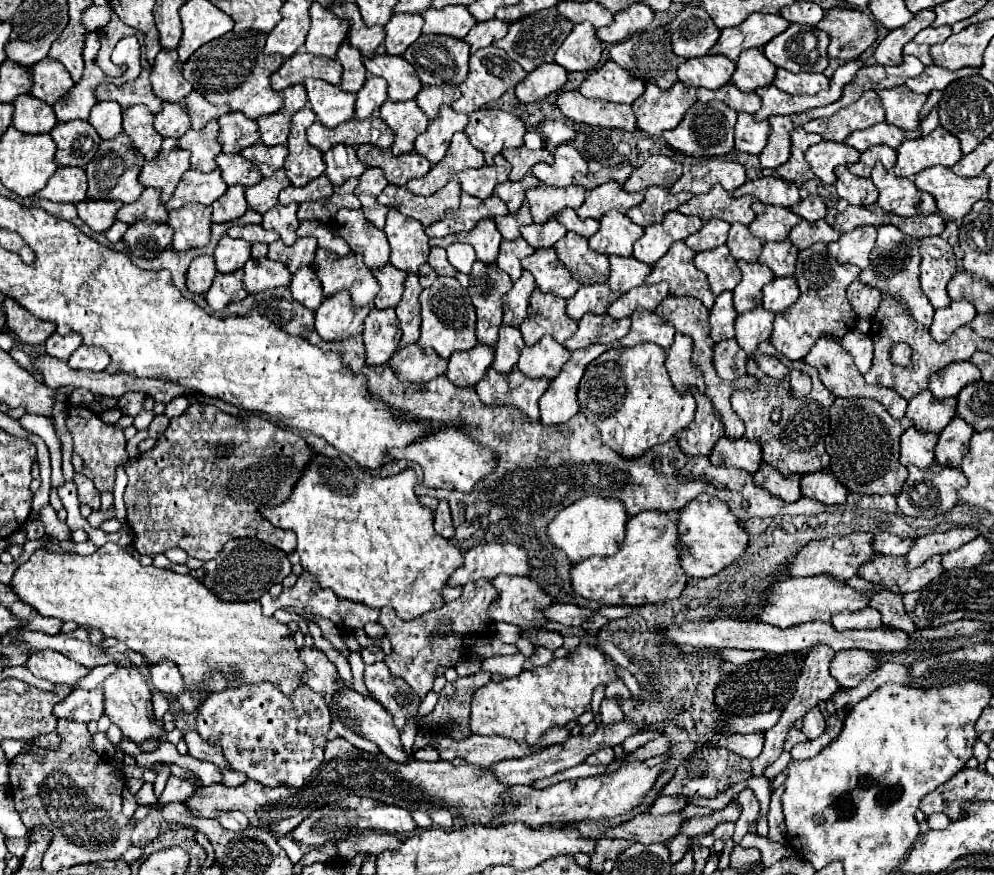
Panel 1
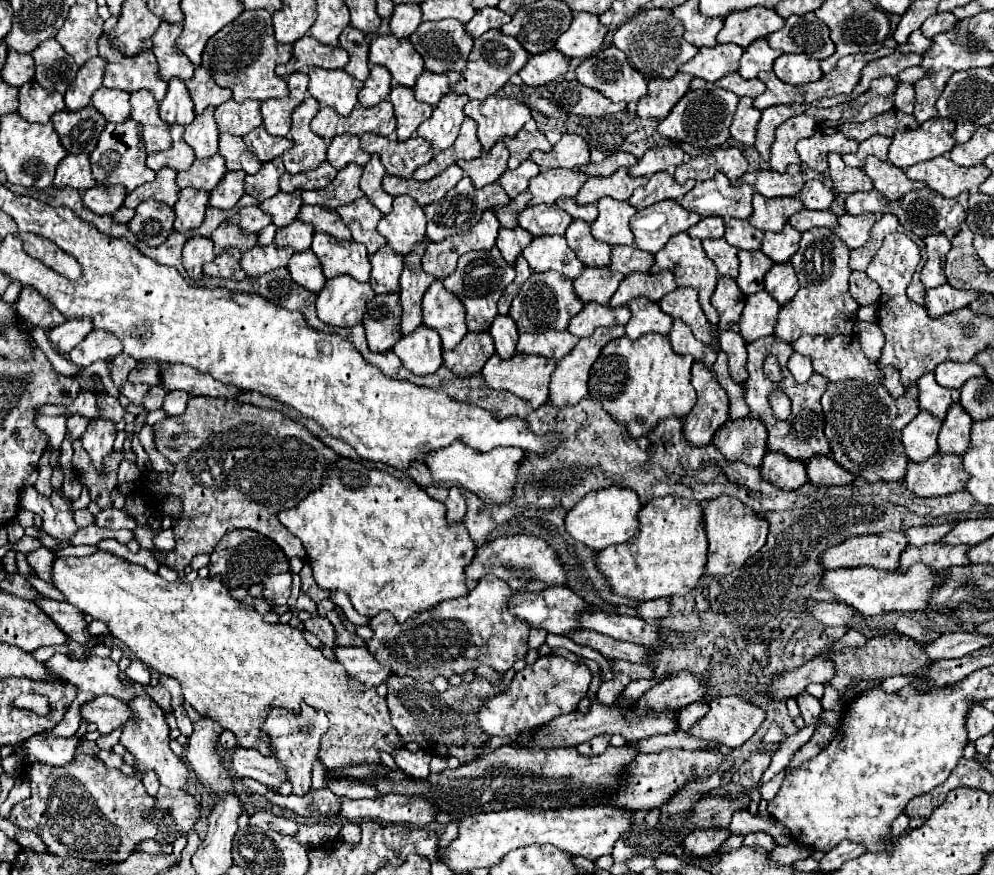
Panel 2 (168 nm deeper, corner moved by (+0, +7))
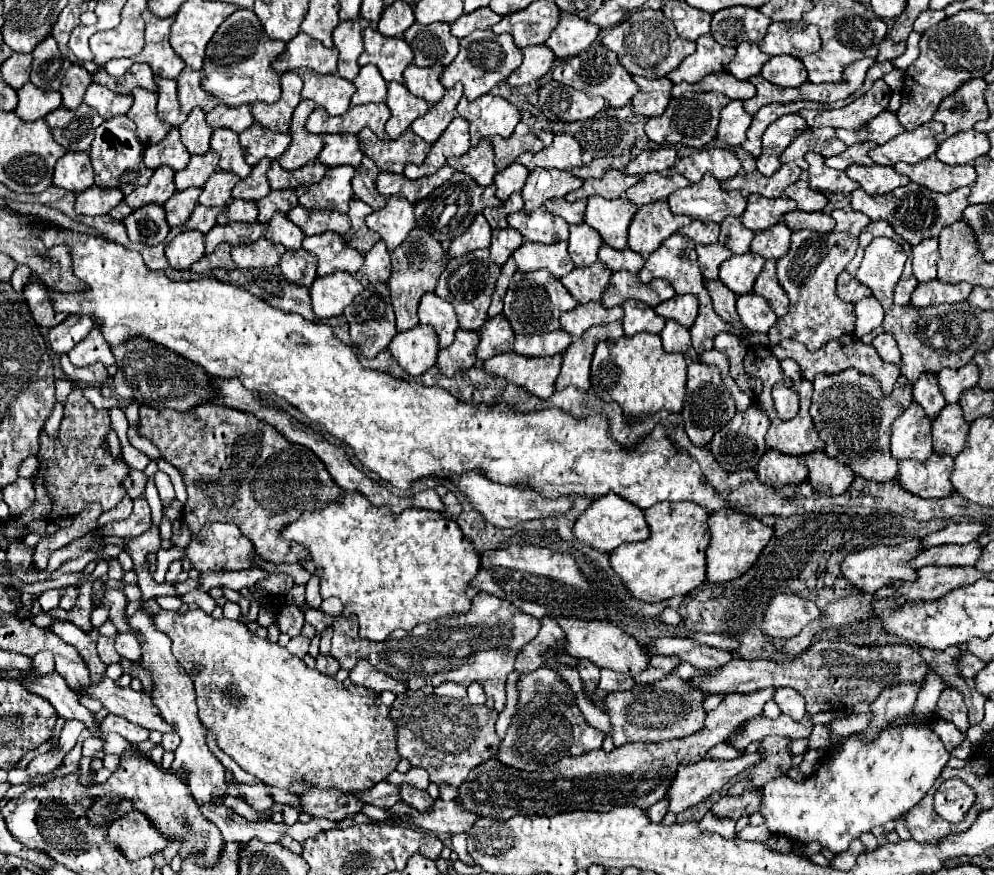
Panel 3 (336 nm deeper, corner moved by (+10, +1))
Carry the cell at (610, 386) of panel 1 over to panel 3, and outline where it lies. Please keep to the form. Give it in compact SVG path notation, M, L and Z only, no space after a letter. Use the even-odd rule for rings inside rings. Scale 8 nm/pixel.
M654 333L610 339L598 343L594 351L590 383L594 395L606 403L618 403L628 421L646 419L662 409L680 413L686 389L686 361L678 353L666 353L660 335Z

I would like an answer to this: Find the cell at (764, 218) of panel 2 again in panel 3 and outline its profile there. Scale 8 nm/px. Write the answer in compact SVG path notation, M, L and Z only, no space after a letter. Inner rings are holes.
M748 195L748 207L742 213L740 221L744 227L758 233L776 225L784 213L794 209L796 209L796 203L792 199L784 199L784 197L766 199L760 195Z

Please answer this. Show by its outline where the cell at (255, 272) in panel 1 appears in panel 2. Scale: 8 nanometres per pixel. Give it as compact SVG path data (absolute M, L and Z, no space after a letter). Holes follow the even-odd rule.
M254 245L252 249L242 253L240 265L248 277L258 277L276 267L286 267L292 253L292 249L276 249L276 245Z

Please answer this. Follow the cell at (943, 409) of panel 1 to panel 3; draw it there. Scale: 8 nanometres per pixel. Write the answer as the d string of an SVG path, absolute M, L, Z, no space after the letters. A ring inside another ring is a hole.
M934 373L920 375L920 379L914 383L914 401L924 409L928 419L934 419L942 411L946 401L942 399L942 393L938 391Z

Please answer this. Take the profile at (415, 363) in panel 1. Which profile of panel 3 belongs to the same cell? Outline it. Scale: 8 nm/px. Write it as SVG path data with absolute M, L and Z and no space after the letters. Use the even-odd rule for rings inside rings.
M416 325L408 331L396 333L388 345L390 353L396 357L398 365L410 375L426 373L438 357L438 343L432 327Z

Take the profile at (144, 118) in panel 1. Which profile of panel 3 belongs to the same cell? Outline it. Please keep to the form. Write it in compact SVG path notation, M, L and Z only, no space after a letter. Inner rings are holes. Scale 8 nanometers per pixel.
M134 89L132 91L134 97L134 105L130 107L130 111L126 113L134 123L136 123L136 131L140 141L148 147L154 145L158 141L164 139L164 135L172 129L172 125L162 123L156 115L156 93L146 91L146 89Z

